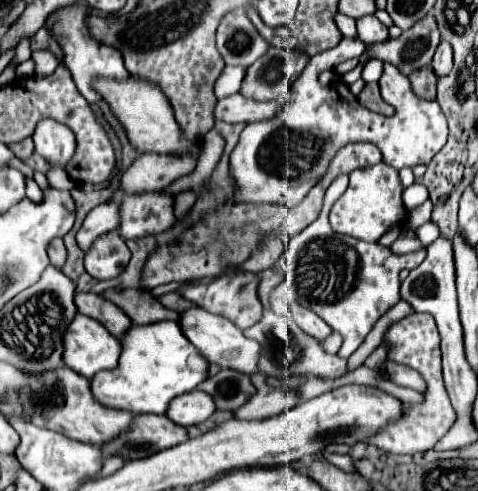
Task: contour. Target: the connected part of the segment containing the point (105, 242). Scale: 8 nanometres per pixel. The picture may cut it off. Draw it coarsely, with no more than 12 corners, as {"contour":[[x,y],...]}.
{"contour":[[117,231],[101,235],[85,255],[95,279],[113,279],[131,259]]}

